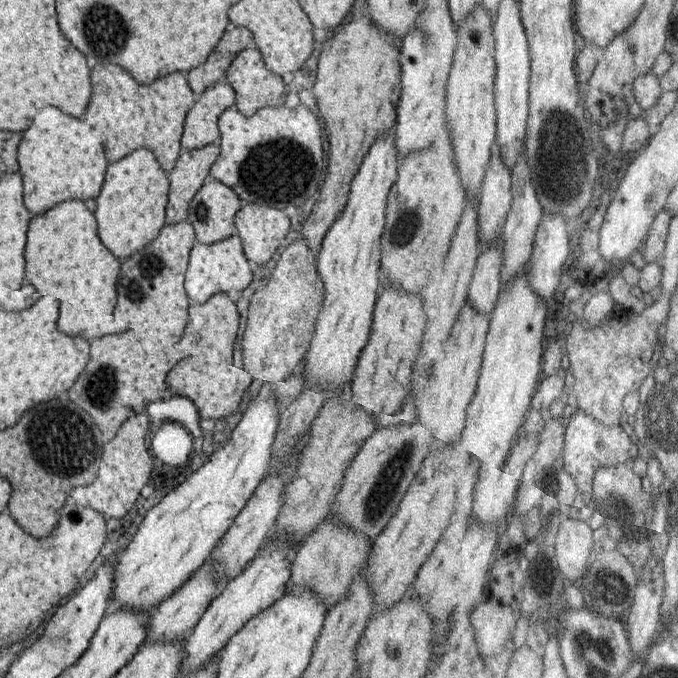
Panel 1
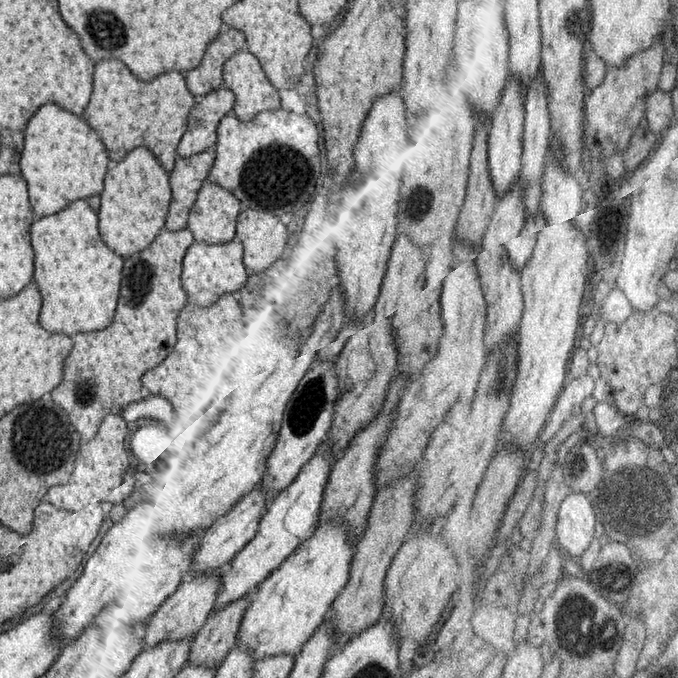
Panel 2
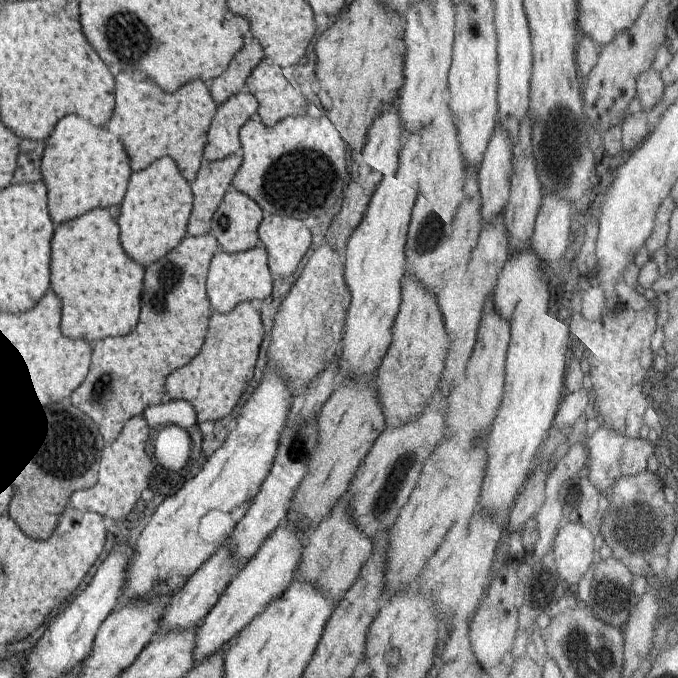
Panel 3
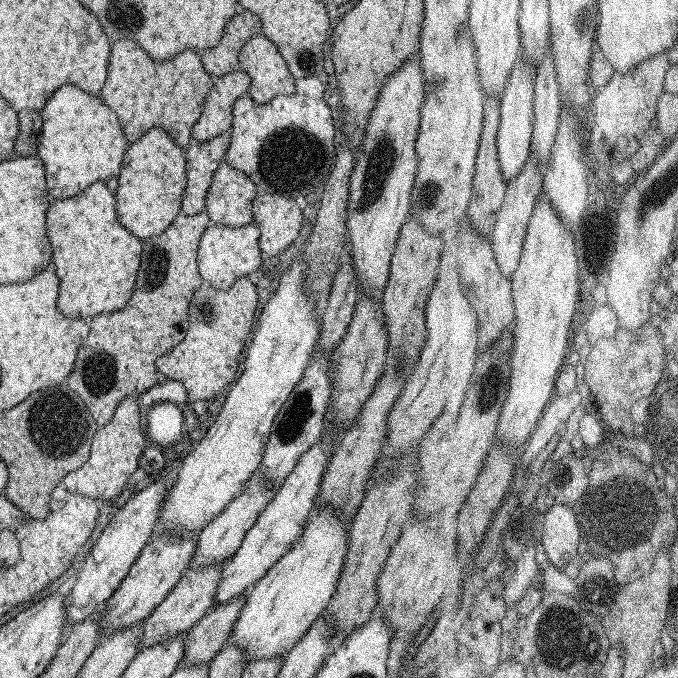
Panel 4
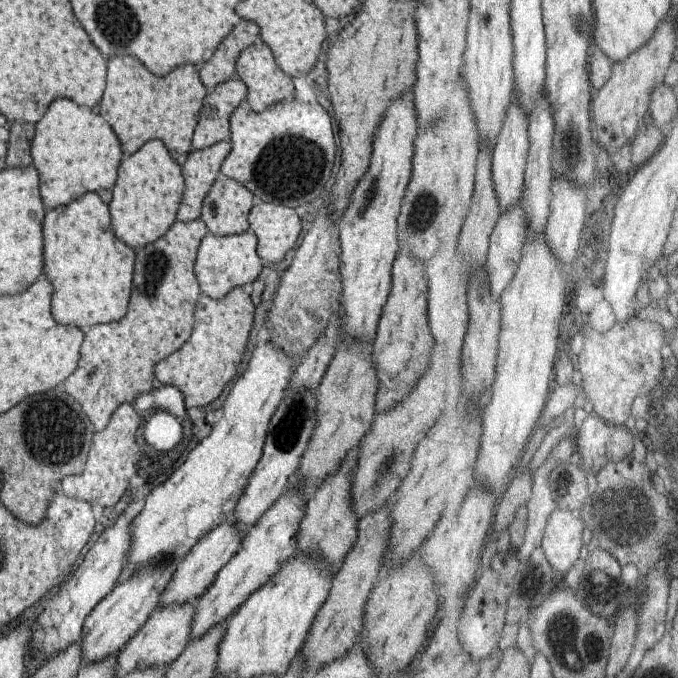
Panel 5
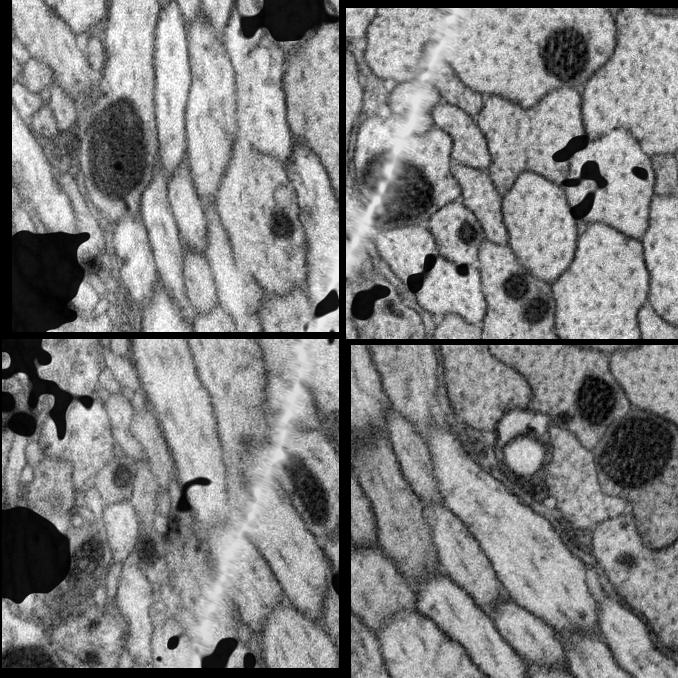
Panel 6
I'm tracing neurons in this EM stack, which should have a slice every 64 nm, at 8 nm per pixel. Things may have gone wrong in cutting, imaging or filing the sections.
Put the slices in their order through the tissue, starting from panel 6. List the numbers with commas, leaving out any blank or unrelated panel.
6, 1, 3, 5, 2, 4

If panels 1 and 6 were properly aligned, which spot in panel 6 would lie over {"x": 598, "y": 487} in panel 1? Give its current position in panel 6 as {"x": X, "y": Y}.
{"x": 73, "y": 474}

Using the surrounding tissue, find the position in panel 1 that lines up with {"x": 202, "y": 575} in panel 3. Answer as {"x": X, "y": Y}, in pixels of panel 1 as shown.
{"x": 202, "y": 569}

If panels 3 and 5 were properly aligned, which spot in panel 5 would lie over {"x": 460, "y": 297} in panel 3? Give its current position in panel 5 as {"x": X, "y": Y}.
{"x": 449, "y": 287}

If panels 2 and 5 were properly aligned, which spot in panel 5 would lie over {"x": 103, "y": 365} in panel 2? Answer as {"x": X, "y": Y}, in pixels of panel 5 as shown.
{"x": 118, "y": 352}

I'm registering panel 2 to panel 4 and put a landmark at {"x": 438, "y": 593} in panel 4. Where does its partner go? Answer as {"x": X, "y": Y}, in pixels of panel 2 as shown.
{"x": 453, "y": 580}

